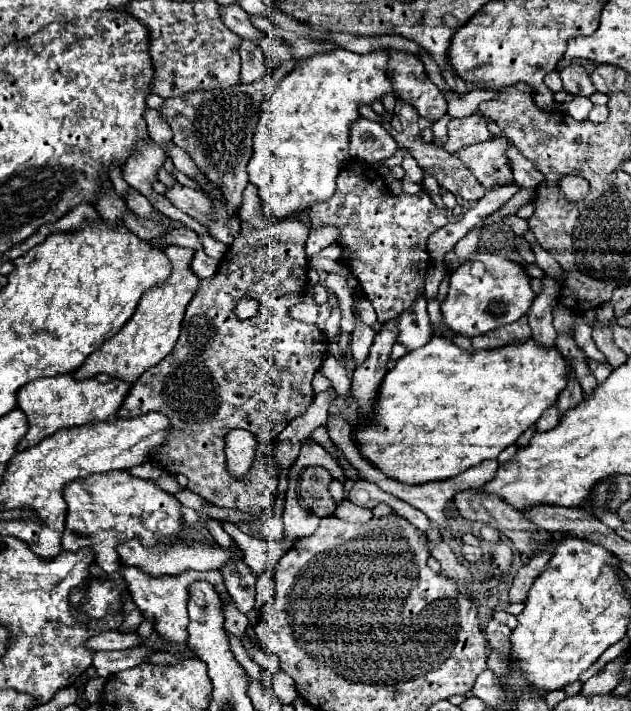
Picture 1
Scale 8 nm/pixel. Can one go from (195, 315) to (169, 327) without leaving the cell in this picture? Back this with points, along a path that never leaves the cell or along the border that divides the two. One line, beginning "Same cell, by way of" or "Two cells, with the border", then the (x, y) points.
Two cells, with the border (156, 365), (172, 352), (176, 342), (179, 340), (181, 323), (184, 319), (186, 308), (196, 295), (201, 279)

